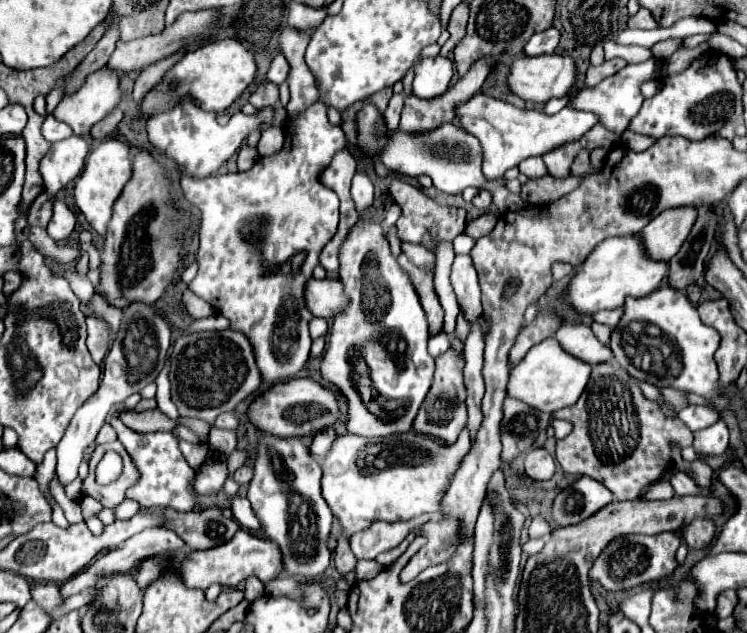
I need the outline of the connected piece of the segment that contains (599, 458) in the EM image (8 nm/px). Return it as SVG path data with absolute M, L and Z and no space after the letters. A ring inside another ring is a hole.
M614 361L594 365L590 381L588 381L586 389L582 391L582 397L578 399L578 403L556 411L554 417L566 419L574 425L572 433L556 443L556 459L558 459L560 467L566 473L588 475L588 477L600 481L604 487L608 487L614 493L614 497L618 501L638 499L644 485L660 479L662 473L666 473L666 469L670 469L670 463L672 463L670 441L676 441L682 447L692 445L692 431L686 429L686 425L682 425L678 419L668 421L666 417L662 417L662 411L658 409L658 405L654 405L650 399L646 399L642 395L642 391L638 389L636 381Z

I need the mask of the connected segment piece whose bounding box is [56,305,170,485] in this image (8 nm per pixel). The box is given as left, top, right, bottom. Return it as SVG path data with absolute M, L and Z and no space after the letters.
M130 305L124 311L118 335L104 359L104 375L98 393L94 393L94 397L90 397L86 405L78 409L62 441L56 445L56 479L60 485L68 485L78 477L78 465L84 459L84 449L96 439L108 411L114 405L124 403L126 397L138 393L142 387L146 387L158 377L158 373L164 367L168 347L170 347L170 327L166 319L160 313L156 313L154 307Z

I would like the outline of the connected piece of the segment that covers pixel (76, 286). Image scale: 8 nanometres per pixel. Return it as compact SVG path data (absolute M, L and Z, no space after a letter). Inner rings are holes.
M74 265L68 267L68 271L64 273L64 277L70 281L70 285L72 285L72 289L74 289L74 293L78 295L80 301L88 303L88 301L92 299L92 295L94 295L94 285L88 281L88 277L78 277Z

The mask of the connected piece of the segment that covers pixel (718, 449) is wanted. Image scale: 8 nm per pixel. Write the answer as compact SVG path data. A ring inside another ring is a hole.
M722 419L718 423L694 433L694 447L704 455L722 455L728 447L728 427Z

